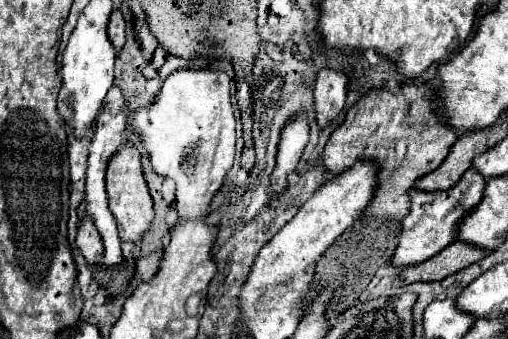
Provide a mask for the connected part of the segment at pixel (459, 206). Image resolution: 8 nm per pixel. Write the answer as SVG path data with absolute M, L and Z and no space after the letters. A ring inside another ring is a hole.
M469 169L453 189L447 189L441 193L425 193L419 189L411 189L409 191L411 211L401 221L399 245L395 249L391 265L395 265L395 267L419 265L419 263L431 259L433 255L437 255L439 251L443 251L447 245L451 245L457 235L459 219L479 203L481 195L483 195L483 187L485 187L485 181L481 179L481 175L475 169Z

